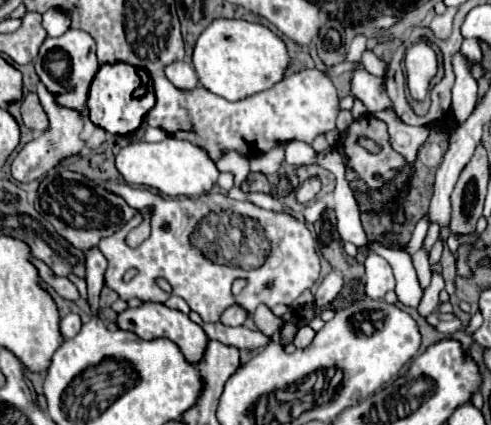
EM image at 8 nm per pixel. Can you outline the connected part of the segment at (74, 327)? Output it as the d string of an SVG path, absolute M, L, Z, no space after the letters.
M69 313L67 317L63 317L63 319L61 319L59 329L61 329L63 339L71 339L73 335L77 335L77 331L81 329L81 319L79 319L79 315Z

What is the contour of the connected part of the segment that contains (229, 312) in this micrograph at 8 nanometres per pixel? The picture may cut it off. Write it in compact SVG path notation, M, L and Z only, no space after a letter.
M233 305L233 307L227 307L227 309L225 309L225 313L221 315L221 323L231 325L231 327L235 327L235 325L243 325L243 321L247 319L247 315L249 315L249 313L247 313L243 307Z

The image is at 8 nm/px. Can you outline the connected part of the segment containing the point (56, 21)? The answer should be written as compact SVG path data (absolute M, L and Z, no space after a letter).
M49 9L43 15L43 27L45 27L45 31L47 31L49 37L63 35L69 29L69 25L71 25L71 19L61 9Z

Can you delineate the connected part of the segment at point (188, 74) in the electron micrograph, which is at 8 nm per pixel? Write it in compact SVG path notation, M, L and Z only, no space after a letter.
M183 61L169 63L169 67L165 67L165 77L181 91L191 91L199 85L195 69Z

